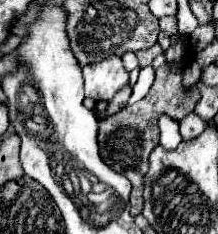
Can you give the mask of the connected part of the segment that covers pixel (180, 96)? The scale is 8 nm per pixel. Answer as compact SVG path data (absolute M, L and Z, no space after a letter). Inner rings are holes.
M177 64L169 70L169 66L161 66L155 74L155 82L149 90L149 94L139 100L137 104L131 104L127 108L123 108L121 112L109 116L107 120L99 122L99 150L101 150L101 158L117 172L123 172L131 184L133 184L133 192L131 192L131 216L141 214L143 210L143 176L147 172L147 158L151 154L151 150L159 144L159 128L157 128L157 118L165 112L175 120L185 118L195 102L199 100L199 92L193 88L191 94L187 94L183 90L181 84L181 68L183 64Z

